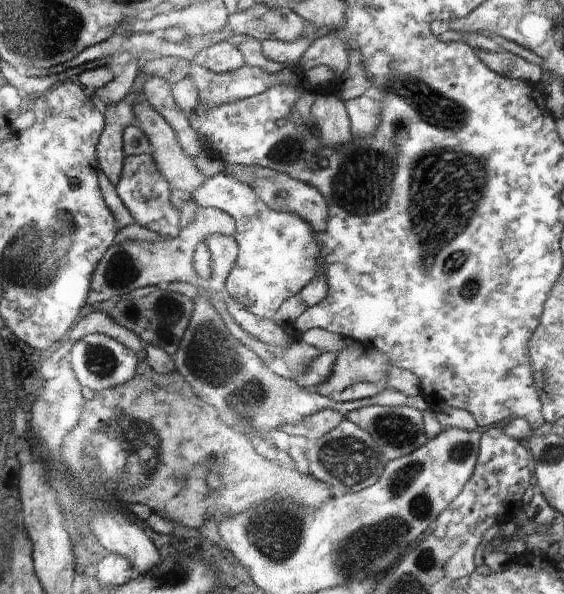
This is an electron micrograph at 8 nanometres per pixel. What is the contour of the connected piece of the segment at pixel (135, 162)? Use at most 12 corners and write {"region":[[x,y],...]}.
{"region":[[153,152],[127,155],[117,187],[137,222],[185,233]]}

